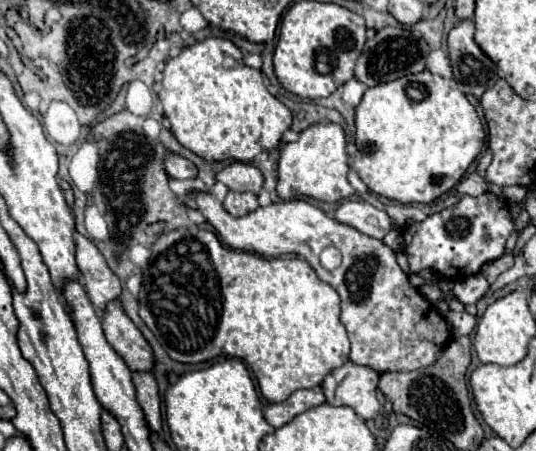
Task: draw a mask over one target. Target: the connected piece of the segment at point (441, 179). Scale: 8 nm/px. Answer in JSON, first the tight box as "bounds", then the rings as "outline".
{"bounds":[352,70,486,204],"outline":[[[428,70],[368,88],[356,106],[355,128],[358,154],[354,156],[352,168],[374,194],[402,204],[432,204],[452,190],[482,150],[482,140],[486,140],[482,122],[474,106],[458,90],[458,84]]]}

